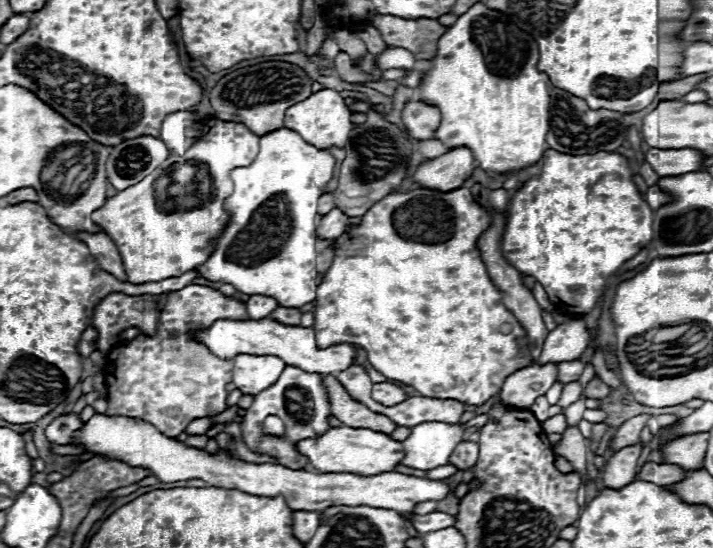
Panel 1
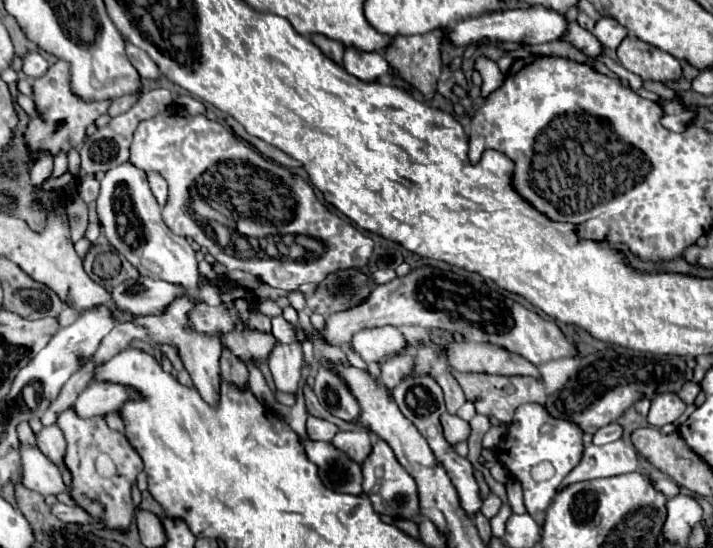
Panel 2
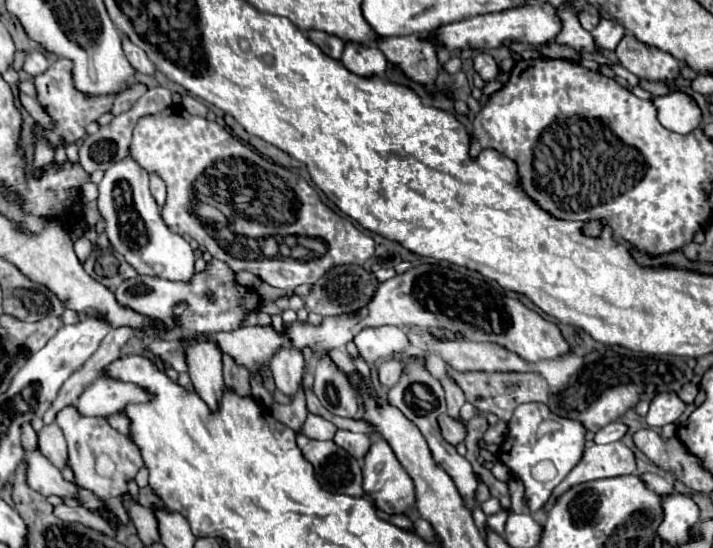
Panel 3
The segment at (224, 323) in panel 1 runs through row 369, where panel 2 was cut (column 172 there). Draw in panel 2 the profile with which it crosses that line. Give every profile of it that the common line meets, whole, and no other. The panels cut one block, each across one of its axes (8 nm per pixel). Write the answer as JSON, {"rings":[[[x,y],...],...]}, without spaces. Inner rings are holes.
{"rings":[[[180,296],[176,300],[172,300],[166,306],[166,312],[162,312],[160,316],[132,316],[126,322],[118,322],[112,332],[102,340],[100,348],[94,354],[94,364],[96,362],[104,362],[108,358],[112,358],[116,352],[124,350],[130,340],[142,340],[150,346],[162,346],[162,344],[170,344],[174,348],[178,348],[178,356],[184,364],[184,368],[188,370],[196,390],[200,392],[200,396],[208,402],[208,404],[216,404],[218,400],[218,388],[220,388],[220,352],[222,352],[222,342],[218,340],[218,336],[222,336],[220,332],[216,334],[208,334],[208,332],[198,332],[190,326],[190,318],[188,312],[194,310],[194,302],[188,296]]]}

